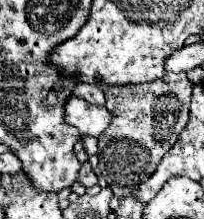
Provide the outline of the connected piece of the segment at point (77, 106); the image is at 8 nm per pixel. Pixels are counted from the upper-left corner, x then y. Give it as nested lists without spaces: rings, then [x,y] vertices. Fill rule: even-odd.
[[[71,96],[65,104],[65,122],[75,126],[79,134],[99,136],[109,126],[111,114],[107,114],[105,108],[83,102],[83,98]]]

